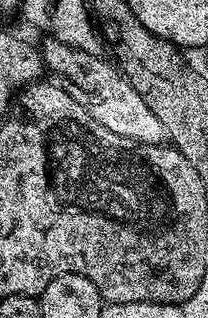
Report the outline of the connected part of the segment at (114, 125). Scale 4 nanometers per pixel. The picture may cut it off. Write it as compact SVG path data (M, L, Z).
M50 35L44 36L43 39L42 43L39 43L39 50L44 66L61 77L59 79L65 84L67 93L71 94L81 107L85 107L97 123L115 135L133 139L143 145L161 145L167 141L164 124L150 111L149 105L110 60L107 62L99 58L98 54L74 48Z

